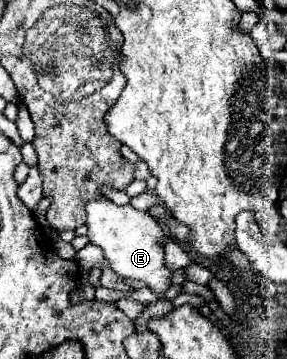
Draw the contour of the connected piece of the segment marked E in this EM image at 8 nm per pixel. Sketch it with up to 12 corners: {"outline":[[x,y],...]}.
{"outline":[[86,203],[88,241],[112,269],[170,287],[164,237],[148,213]]}

